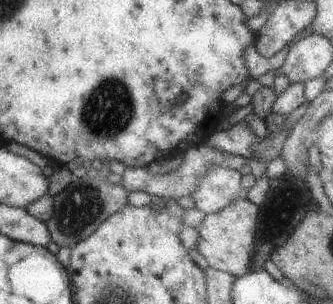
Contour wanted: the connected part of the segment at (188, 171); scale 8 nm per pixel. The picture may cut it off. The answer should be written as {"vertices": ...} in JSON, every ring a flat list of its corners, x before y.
{"vertices":[[204,142,193,145,193,147,188,147,180,157,181,162,179,166,163,175,149,175,145,172,144,167,125,168,120,175,121,178,118,183,123,186,123,189,125,189,127,193,130,191,144,191,153,198,176,200,185,196,190,196,193,193,193,190,196,189,196,185,202,175,215,166,221,166,237,171,241,165,246,162,246,159,237,154,224,152,223,150,204,144]]}

